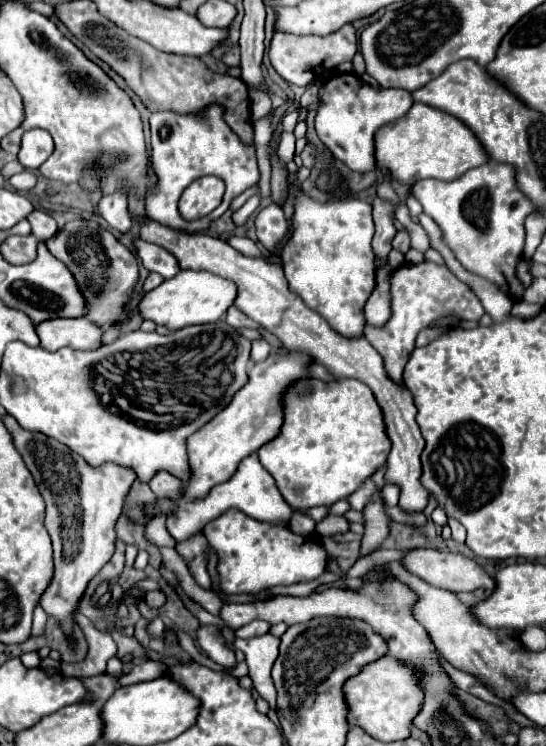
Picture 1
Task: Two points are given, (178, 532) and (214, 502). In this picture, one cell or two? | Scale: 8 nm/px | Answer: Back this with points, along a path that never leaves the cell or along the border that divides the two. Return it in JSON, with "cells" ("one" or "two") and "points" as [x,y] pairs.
{"cells":"one","points":[[197,513]]}

